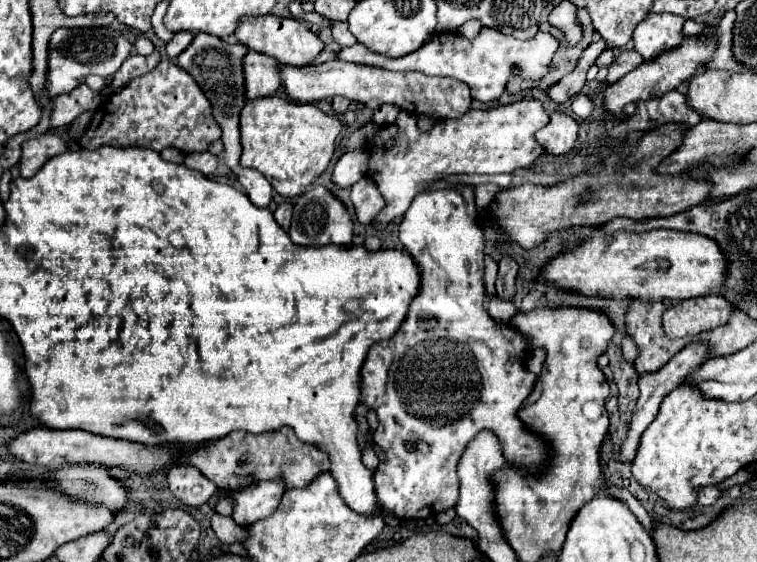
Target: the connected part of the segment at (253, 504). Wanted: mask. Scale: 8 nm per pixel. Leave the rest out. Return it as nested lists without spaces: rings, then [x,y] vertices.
[[[259,481],[241,491],[233,491],[233,521],[241,527],[249,527],[269,517],[277,509],[283,493],[285,489],[279,481]]]

